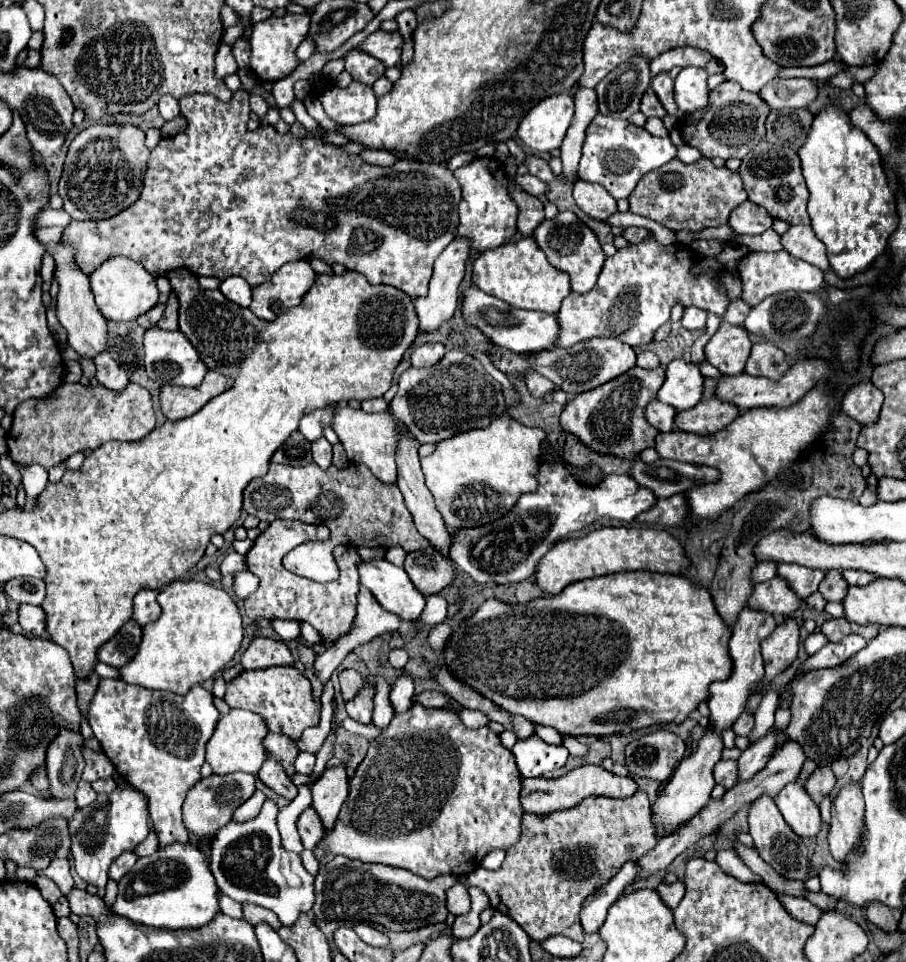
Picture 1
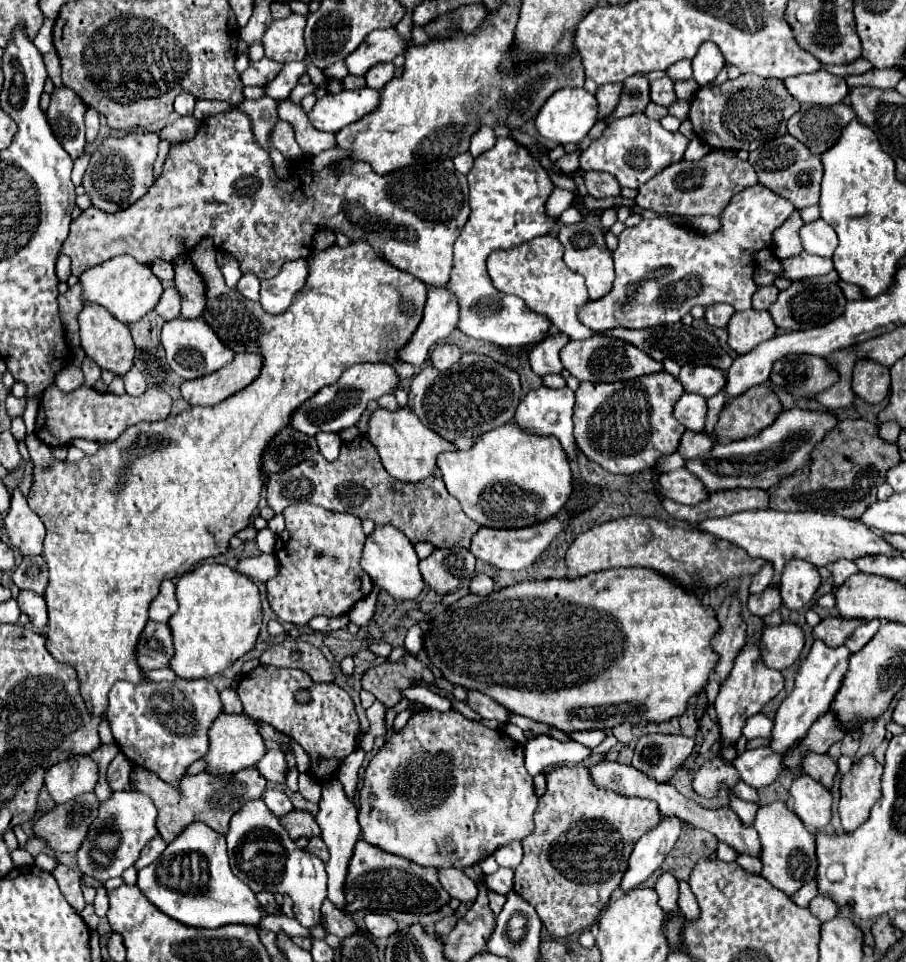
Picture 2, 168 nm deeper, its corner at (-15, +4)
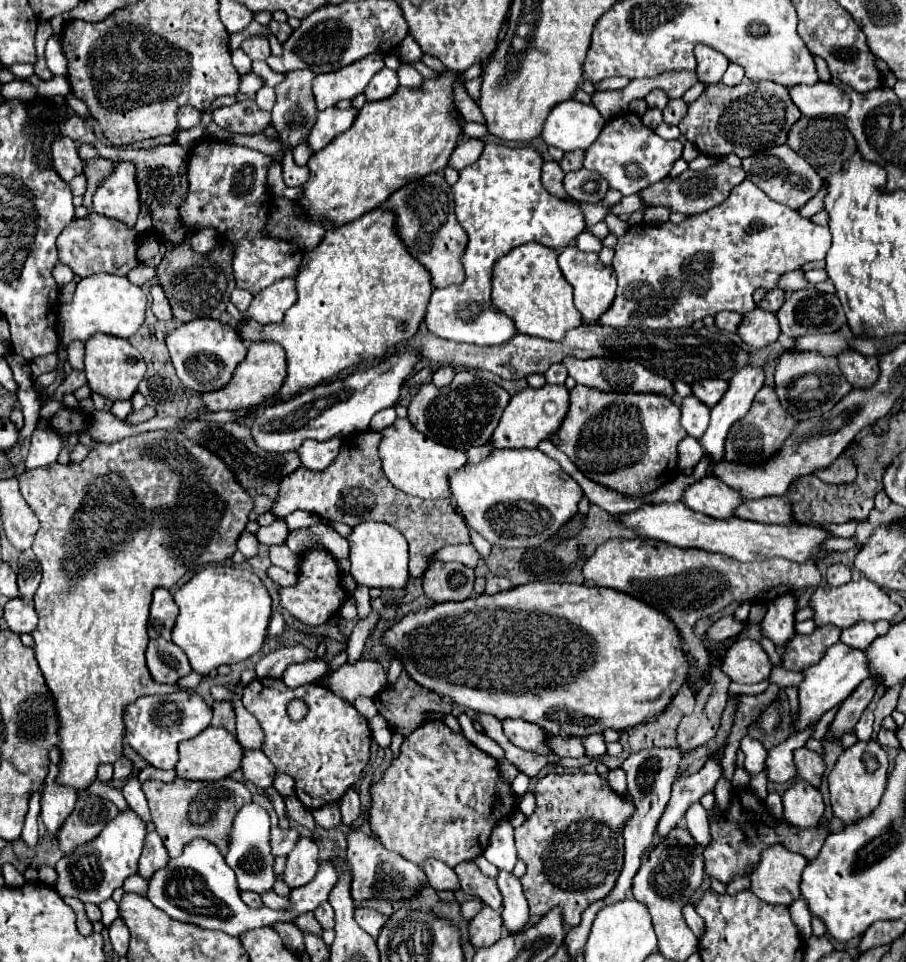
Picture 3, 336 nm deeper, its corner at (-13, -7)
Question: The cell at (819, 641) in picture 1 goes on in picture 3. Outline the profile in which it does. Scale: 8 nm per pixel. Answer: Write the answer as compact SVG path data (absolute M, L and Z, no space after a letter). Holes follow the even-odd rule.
M836 642L834 646L830 646L830 650L826 650L824 658L818 664L806 668L804 674L806 678L798 686L798 696L800 696L800 718L796 722L798 730L804 730L812 720L818 720L826 710L844 702L862 680L870 678L866 650L854 650L852 646Z

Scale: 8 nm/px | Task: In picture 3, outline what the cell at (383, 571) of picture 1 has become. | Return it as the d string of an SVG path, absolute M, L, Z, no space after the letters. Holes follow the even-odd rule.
M362 522L346 536L350 544L350 574L358 584L370 588L404 588L408 582L408 542L406 538L384 522Z

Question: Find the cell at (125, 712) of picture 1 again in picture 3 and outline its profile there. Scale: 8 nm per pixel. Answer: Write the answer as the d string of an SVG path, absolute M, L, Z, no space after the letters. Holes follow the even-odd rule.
M174 692L158 696L142 696L130 706L126 706L126 742L152 766L156 768L174 768L178 762L178 744L180 740L194 738L204 728L210 726L212 710L196 692Z

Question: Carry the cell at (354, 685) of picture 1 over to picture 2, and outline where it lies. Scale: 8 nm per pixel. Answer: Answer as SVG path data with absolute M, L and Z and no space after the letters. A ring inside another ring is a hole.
M406 655L396 663L382 663L378 667L370 667L362 675L362 689L370 691L384 707L394 707L402 695L400 689L406 689L412 681L428 681L434 683L432 671L422 665L416 657Z

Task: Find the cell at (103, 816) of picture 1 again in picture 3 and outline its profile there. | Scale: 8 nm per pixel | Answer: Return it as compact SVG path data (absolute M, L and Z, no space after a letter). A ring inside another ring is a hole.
M130 808L120 812L96 840L80 846L78 850L72 850L70 854L64 854L56 862L54 870L58 874L58 880L54 884L54 890L62 898L74 896L82 902L92 904L108 900L112 892L120 888L128 876L138 872L138 858L142 854L144 838L146 838L146 822L142 822Z

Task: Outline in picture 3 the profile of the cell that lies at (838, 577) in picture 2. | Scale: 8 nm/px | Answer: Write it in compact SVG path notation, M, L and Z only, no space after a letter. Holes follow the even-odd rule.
M832 564L828 568L826 578L828 578L830 586L842 586L842 584L852 580L852 572L850 572L850 568L846 564Z

